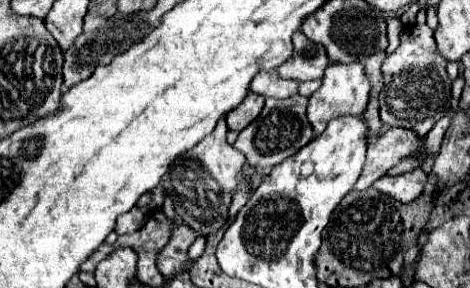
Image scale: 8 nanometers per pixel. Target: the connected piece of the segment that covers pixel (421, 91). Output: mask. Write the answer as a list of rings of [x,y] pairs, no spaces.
[[[409,25],[401,33],[401,45],[385,59],[383,63],[383,97],[381,103],[381,121],[389,127],[413,129],[419,135],[425,135],[433,125],[445,117],[451,109],[451,79],[445,71],[445,61],[435,53],[433,29],[427,25]]]

